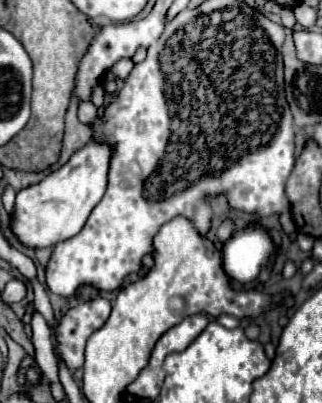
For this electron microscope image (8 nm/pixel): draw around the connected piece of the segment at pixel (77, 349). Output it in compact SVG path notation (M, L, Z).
M95 298L69 308L67 314L59 320L55 336L59 340L59 352L69 370L77 370L83 366L85 342L107 322L109 314L111 302L105 298Z

